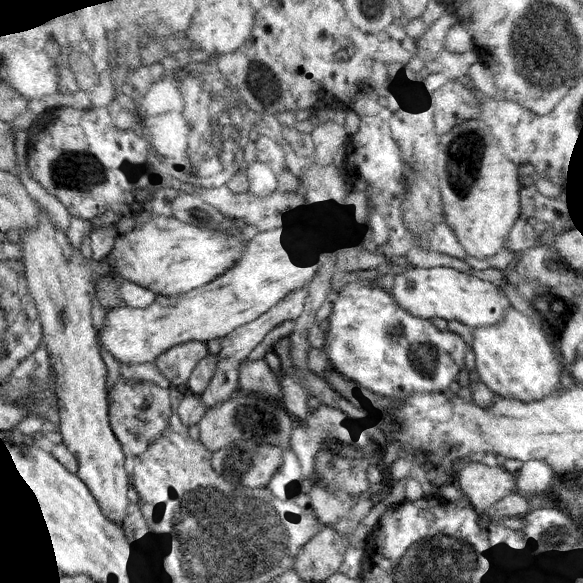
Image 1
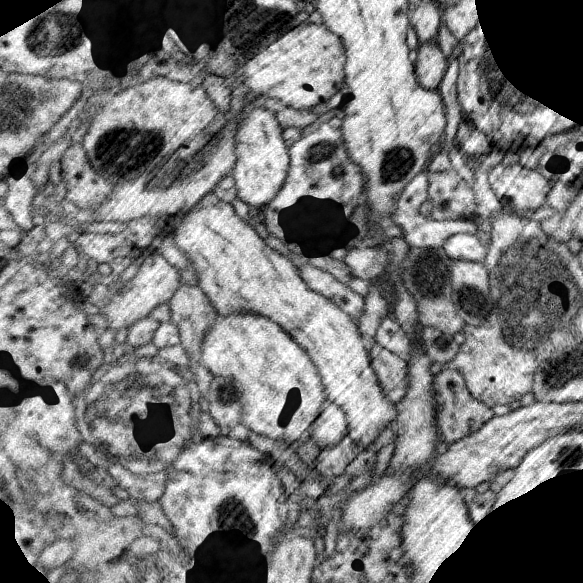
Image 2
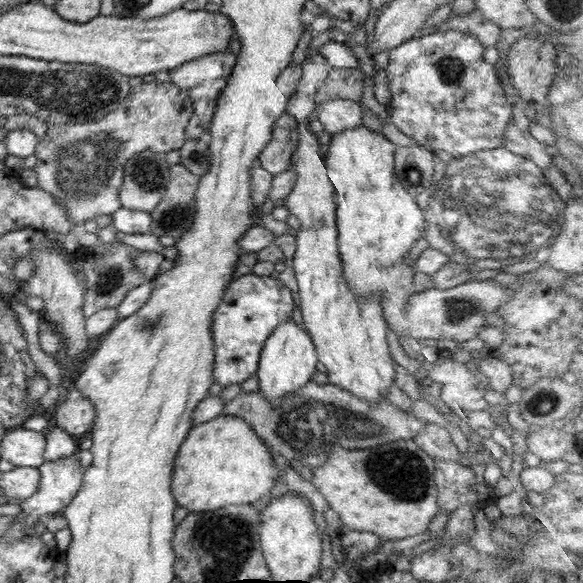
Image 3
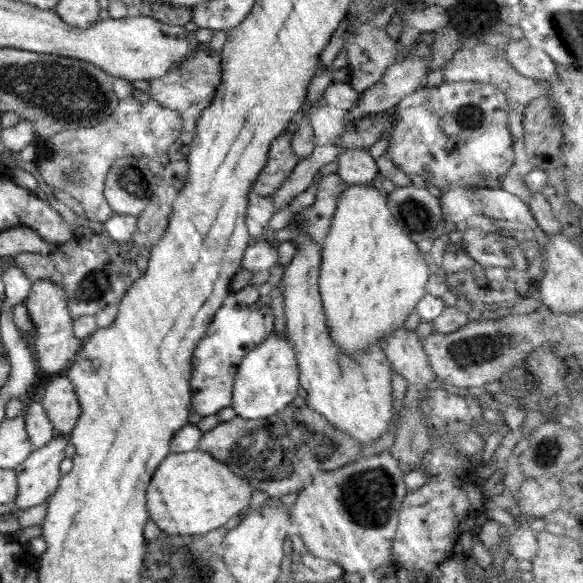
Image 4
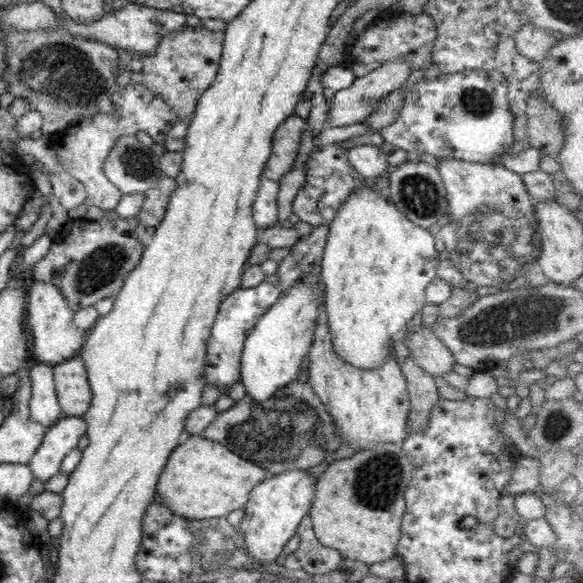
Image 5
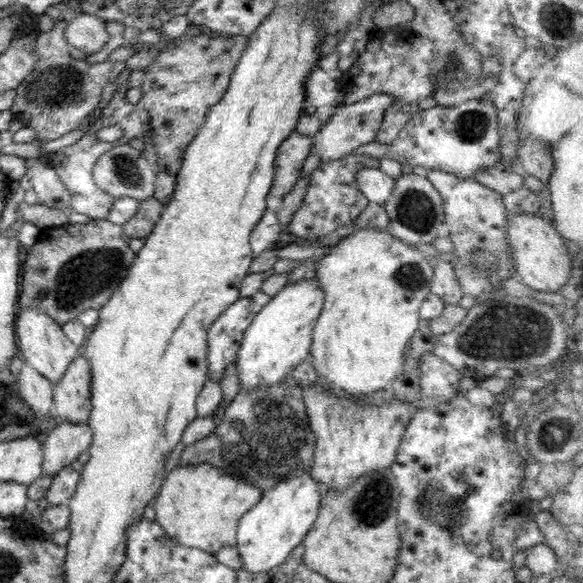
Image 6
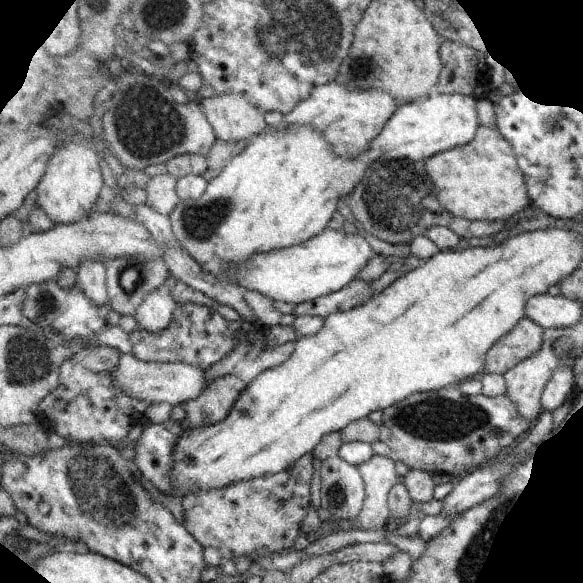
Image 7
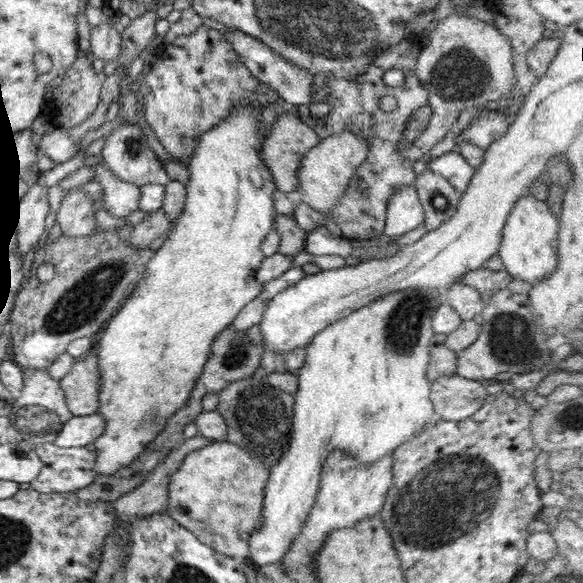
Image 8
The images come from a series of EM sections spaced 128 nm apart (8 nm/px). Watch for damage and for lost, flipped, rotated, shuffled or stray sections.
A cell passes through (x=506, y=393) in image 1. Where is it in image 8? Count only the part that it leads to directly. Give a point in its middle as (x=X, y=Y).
(x=220, y=495)

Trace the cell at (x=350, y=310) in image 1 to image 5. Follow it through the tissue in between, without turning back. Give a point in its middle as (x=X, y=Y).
(x=239, y=312)

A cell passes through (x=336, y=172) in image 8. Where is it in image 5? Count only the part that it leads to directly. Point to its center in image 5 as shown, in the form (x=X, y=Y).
(x=352, y=105)

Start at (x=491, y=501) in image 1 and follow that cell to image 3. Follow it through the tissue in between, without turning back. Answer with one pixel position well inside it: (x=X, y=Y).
(x=75, y=415)

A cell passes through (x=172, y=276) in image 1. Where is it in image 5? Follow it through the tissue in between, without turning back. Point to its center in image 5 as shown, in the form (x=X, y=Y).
(x=375, y=265)

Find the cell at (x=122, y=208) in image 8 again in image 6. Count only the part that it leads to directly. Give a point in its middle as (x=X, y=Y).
(x=73, y=162)

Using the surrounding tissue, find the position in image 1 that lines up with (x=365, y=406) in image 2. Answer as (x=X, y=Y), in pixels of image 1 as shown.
(x=152, y=326)

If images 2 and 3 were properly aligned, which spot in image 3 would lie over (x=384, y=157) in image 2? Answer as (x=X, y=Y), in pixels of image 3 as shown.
(x=167, y=335)

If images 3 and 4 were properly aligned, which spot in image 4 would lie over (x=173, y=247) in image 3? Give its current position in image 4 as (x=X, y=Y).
(x=153, y=265)

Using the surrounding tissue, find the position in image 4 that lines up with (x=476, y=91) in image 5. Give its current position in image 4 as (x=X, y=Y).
(x=474, y=110)

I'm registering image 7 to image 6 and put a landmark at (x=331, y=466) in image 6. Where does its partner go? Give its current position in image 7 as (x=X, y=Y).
(x=367, y=128)

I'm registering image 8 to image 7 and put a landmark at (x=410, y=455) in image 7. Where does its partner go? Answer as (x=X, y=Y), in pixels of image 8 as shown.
(x=92, y=239)

